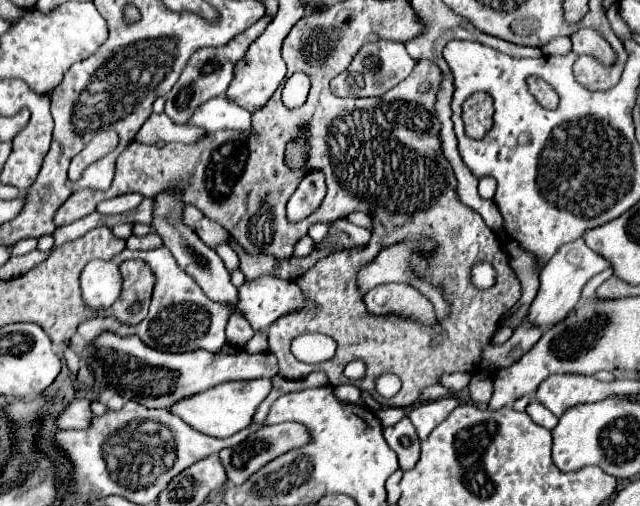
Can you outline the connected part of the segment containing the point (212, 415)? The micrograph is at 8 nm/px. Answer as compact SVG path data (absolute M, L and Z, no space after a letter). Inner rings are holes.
M269 378L249 380L249 382L225 382L225 384L219 384L215 388L205 390L205 392L181 398L169 410L175 416L179 416L185 424L189 424L193 430L205 432L205 436L229 438L251 424L251 418L253 418L257 406L267 398L269 390L271 390Z

